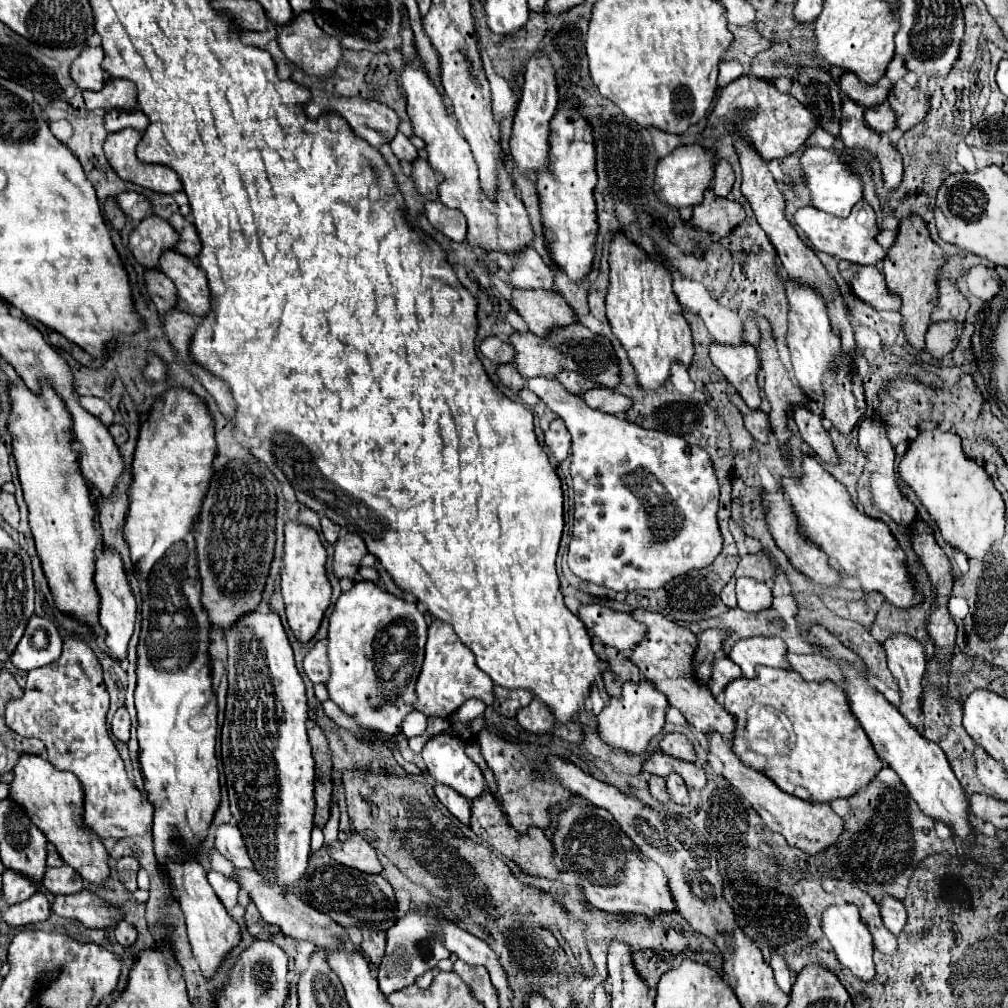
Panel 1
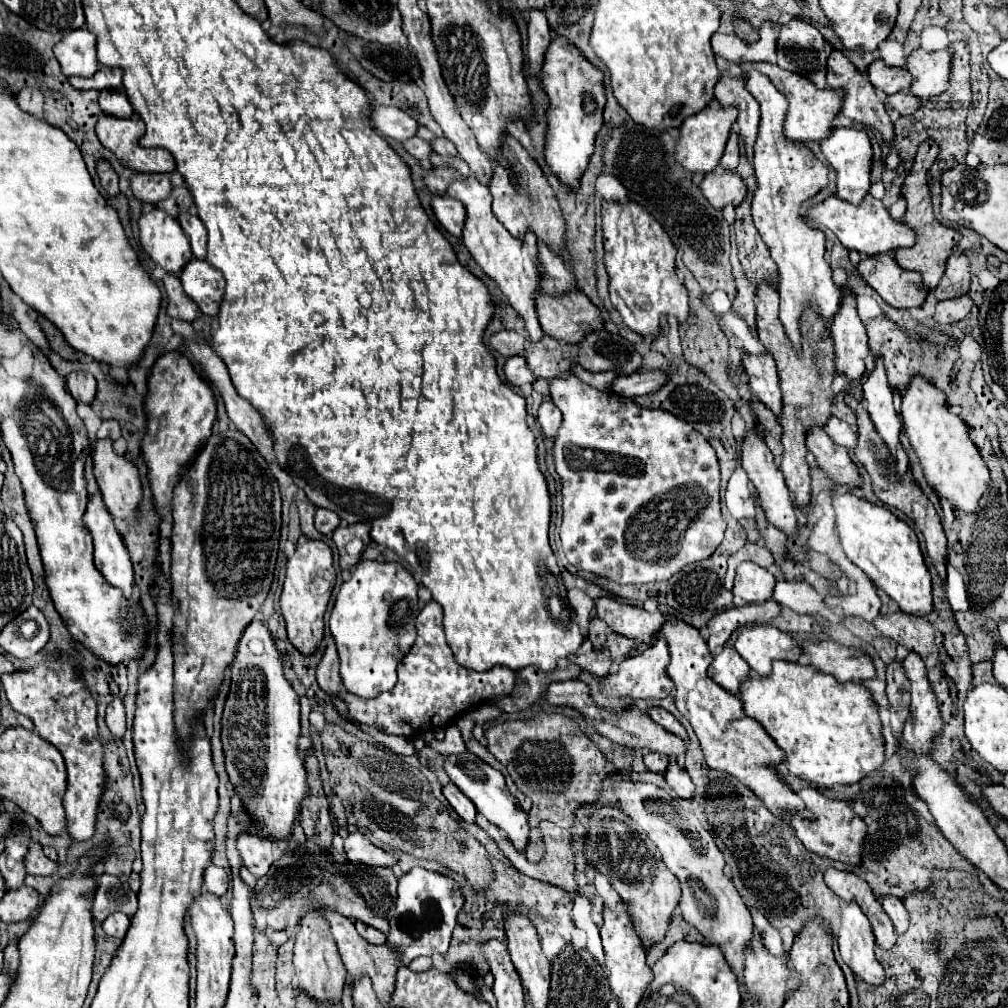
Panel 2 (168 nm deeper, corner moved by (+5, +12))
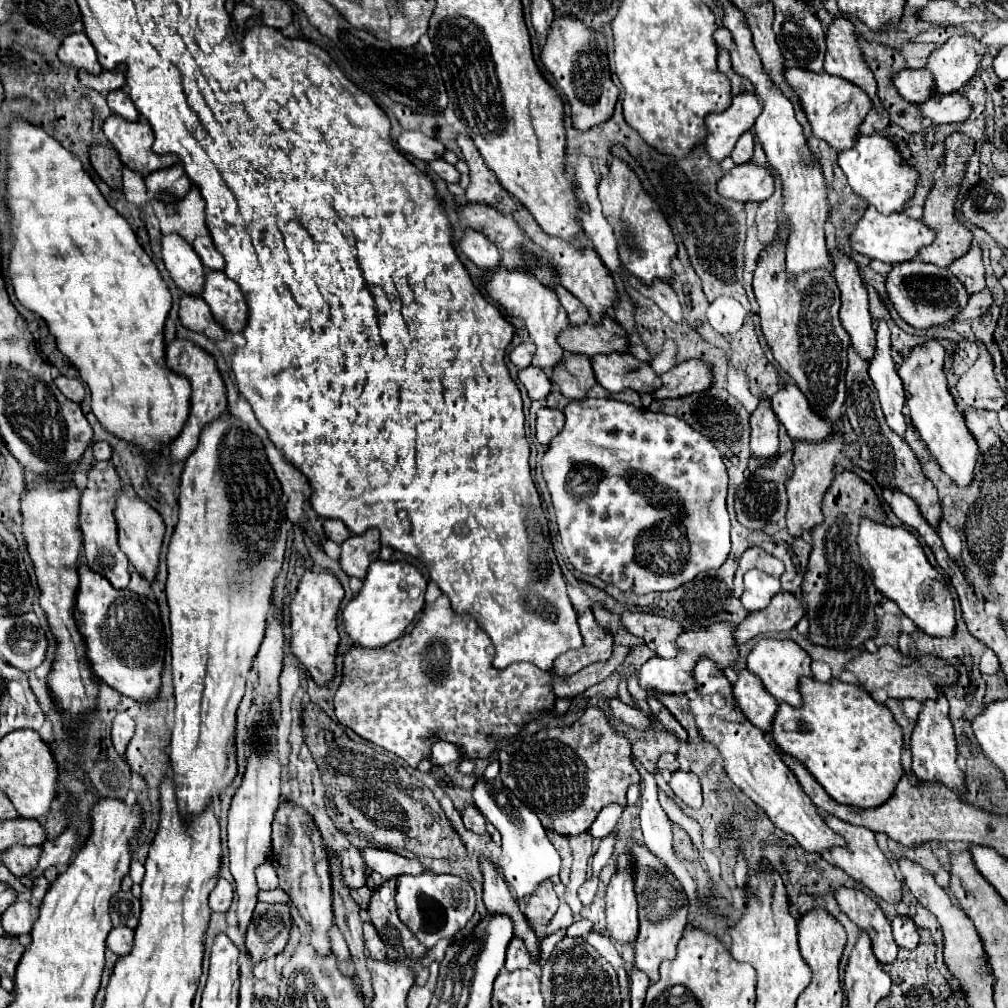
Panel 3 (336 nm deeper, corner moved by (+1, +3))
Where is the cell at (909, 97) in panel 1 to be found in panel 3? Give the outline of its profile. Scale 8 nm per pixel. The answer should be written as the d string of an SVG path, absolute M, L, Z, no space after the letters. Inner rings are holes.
M953 36L927 58L927 70L933 74L935 94L953 94L961 90L977 72L981 58L993 54L973 36Z

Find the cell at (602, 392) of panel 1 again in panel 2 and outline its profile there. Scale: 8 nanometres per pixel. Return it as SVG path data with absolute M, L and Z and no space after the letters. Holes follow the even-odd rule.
M647 371L647 373L633 373L633 375L619 375L613 381L613 393L623 395L623 397L637 397L637 395L647 395L651 391L657 391L667 383L669 375L667 371Z

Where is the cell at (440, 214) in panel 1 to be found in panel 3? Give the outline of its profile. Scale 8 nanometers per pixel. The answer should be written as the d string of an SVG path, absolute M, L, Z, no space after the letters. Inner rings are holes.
M465 228L463 236L459 240L459 248L481 270L491 270L491 268L499 266L499 262L501 262L499 248L483 232L479 232L479 230Z

